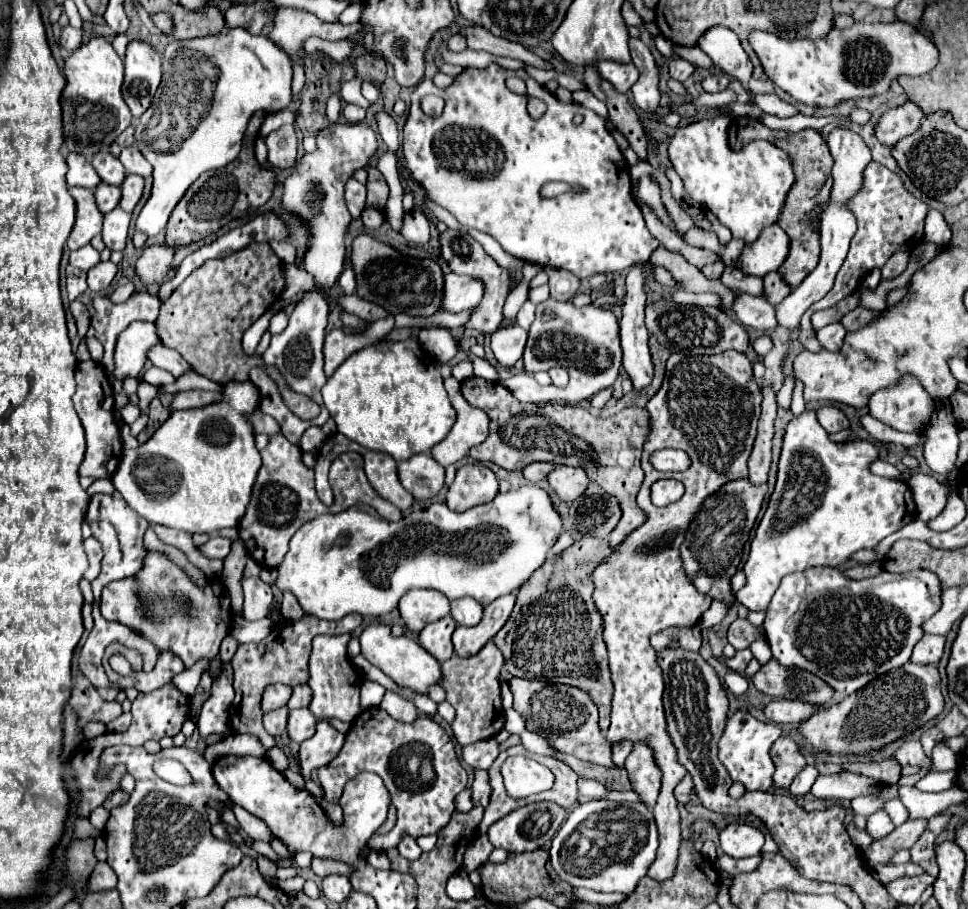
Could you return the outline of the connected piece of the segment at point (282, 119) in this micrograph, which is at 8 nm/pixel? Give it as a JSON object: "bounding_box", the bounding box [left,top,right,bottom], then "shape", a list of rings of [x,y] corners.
{"bounding_box":[259,109,295,137],"shape":[[[283,109],[283,111],[279,111],[279,113],[267,113],[267,117],[263,119],[263,125],[261,125],[261,129],[259,129],[259,137],[269,135],[271,131],[279,129],[281,125],[293,123],[293,119],[295,119],[295,113],[289,111],[289,109]]]}

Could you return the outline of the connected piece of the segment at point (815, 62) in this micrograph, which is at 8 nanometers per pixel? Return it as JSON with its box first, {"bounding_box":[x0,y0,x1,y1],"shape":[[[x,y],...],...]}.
{"bounding_box":[749,21,939,107],"shape":[[[893,21],[893,23],[853,23],[851,27],[839,29],[833,25],[829,35],[821,39],[783,39],[775,37],[769,31],[753,29],[749,33],[749,45],[757,53],[765,75],[787,95],[795,99],[795,103],[809,105],[809,107],[835,107],[837,103],[849,101],[849,99],[861,99],[861,97],[877,97],[889,91],[889,85],[893,79],[901,75],[925,75],[929,73],[937,59],[939,53],[929,53],[929,39],[915,31],[915,27],[903,23],[903,21]]]}

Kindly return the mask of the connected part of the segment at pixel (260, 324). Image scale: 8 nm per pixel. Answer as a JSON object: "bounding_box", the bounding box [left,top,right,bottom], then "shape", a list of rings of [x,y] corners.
{"bounding_box":[241,313,273,355],"shape":[[[265,313],[265,315],[263,315],[251,329],[245,331],[243,341],[241,341],[241,345],[243,345],[243,353],[245,353],[245,355],[255,355],[255,347],[257,347],[259,339],[261,339],[263,329],[269,327],[269,319],[271,319],[271,315],[273,315],[273,313]]]}

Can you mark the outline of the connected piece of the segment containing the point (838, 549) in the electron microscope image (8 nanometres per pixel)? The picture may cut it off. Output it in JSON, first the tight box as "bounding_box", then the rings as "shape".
{"bounding_box":[737,409,915,611],"shape":[[[807,409],[803,415],[793,417],[787,423],[777,485],[771,495],[769,507],[757,527],[755,539],[751,541],[749,559],[743,565],[747,585],[737,591],[739,603],[743,603],[749,611],[765,609],[785,575],[811,567],[839,567],[855,551],[873,549],[881,539],[899,531],[907,521],[915,519],[915,503],[907,483],[899,479],[877,477],[869,471],[869,463],[877,459],[877,451],[879,449],[867,441],[833,443],[827,437],[827,431],[819,425],[813,409]]]}

